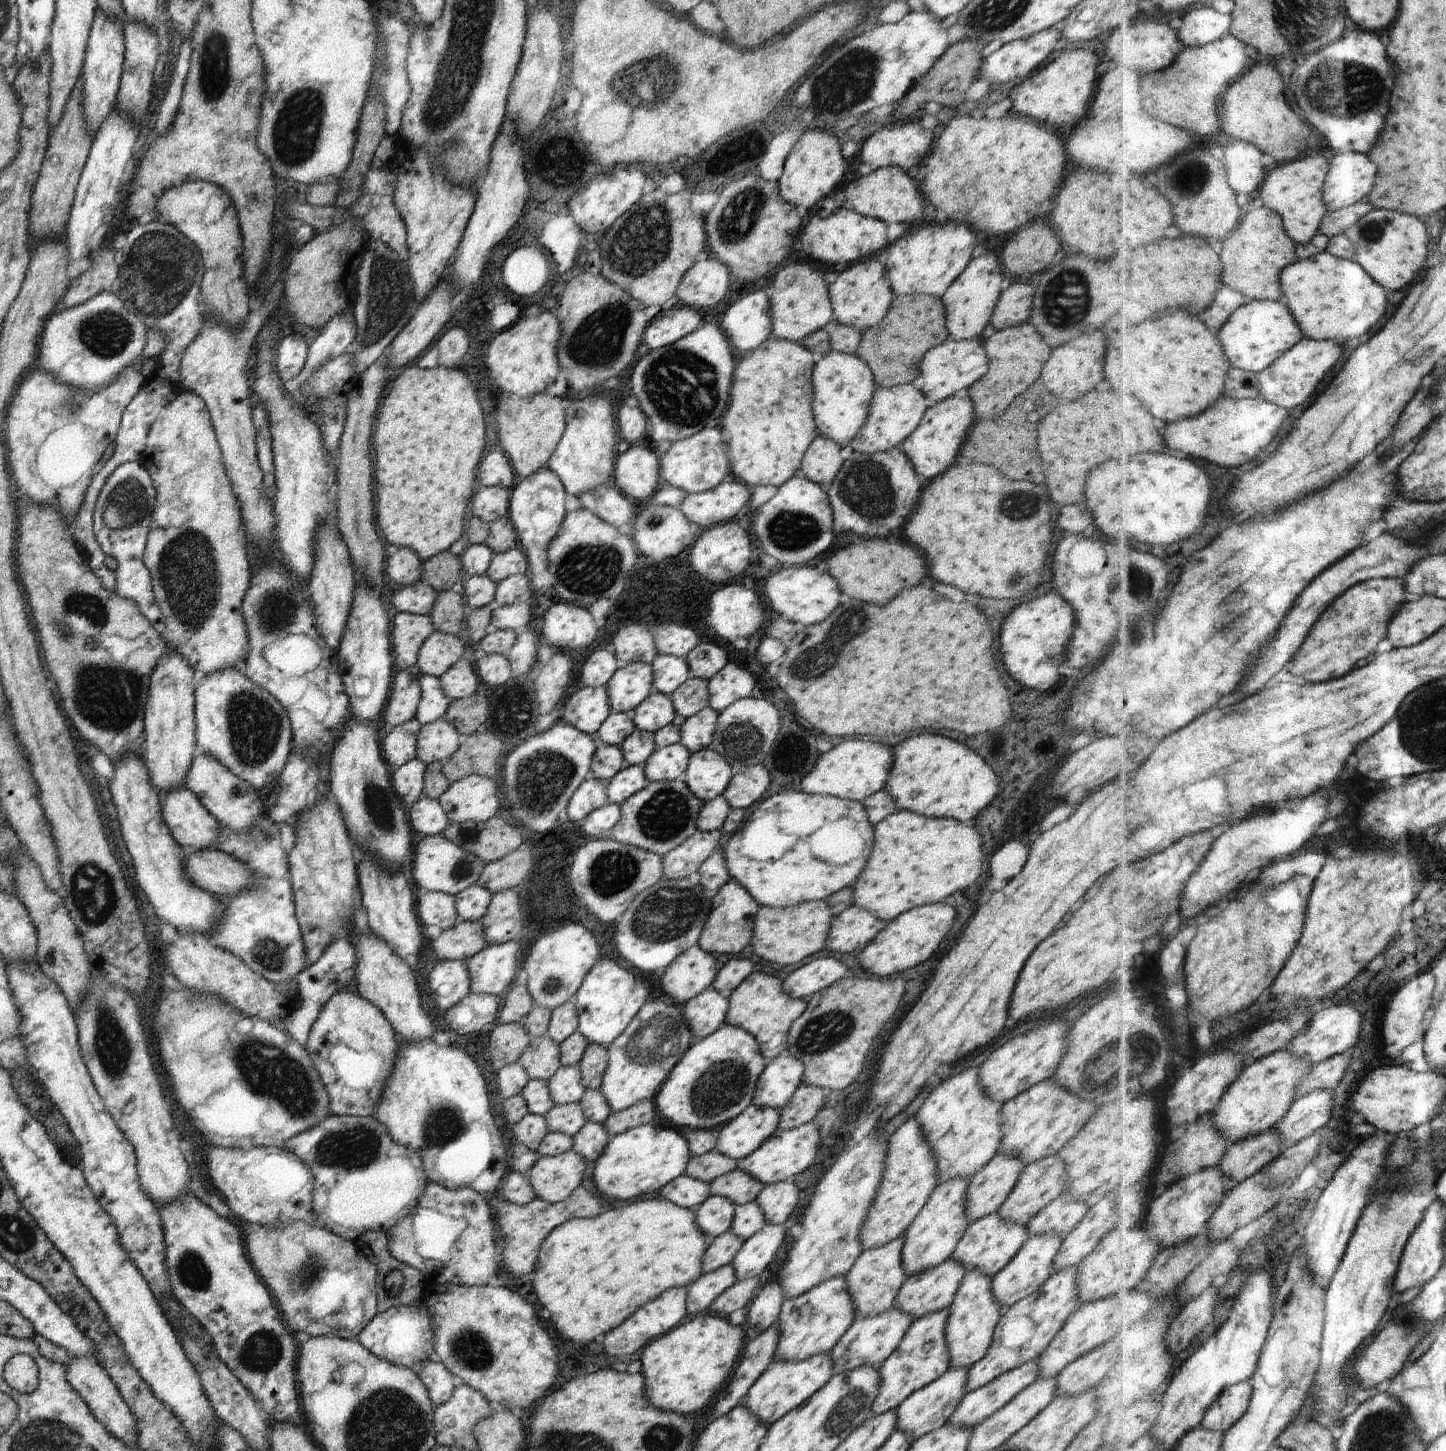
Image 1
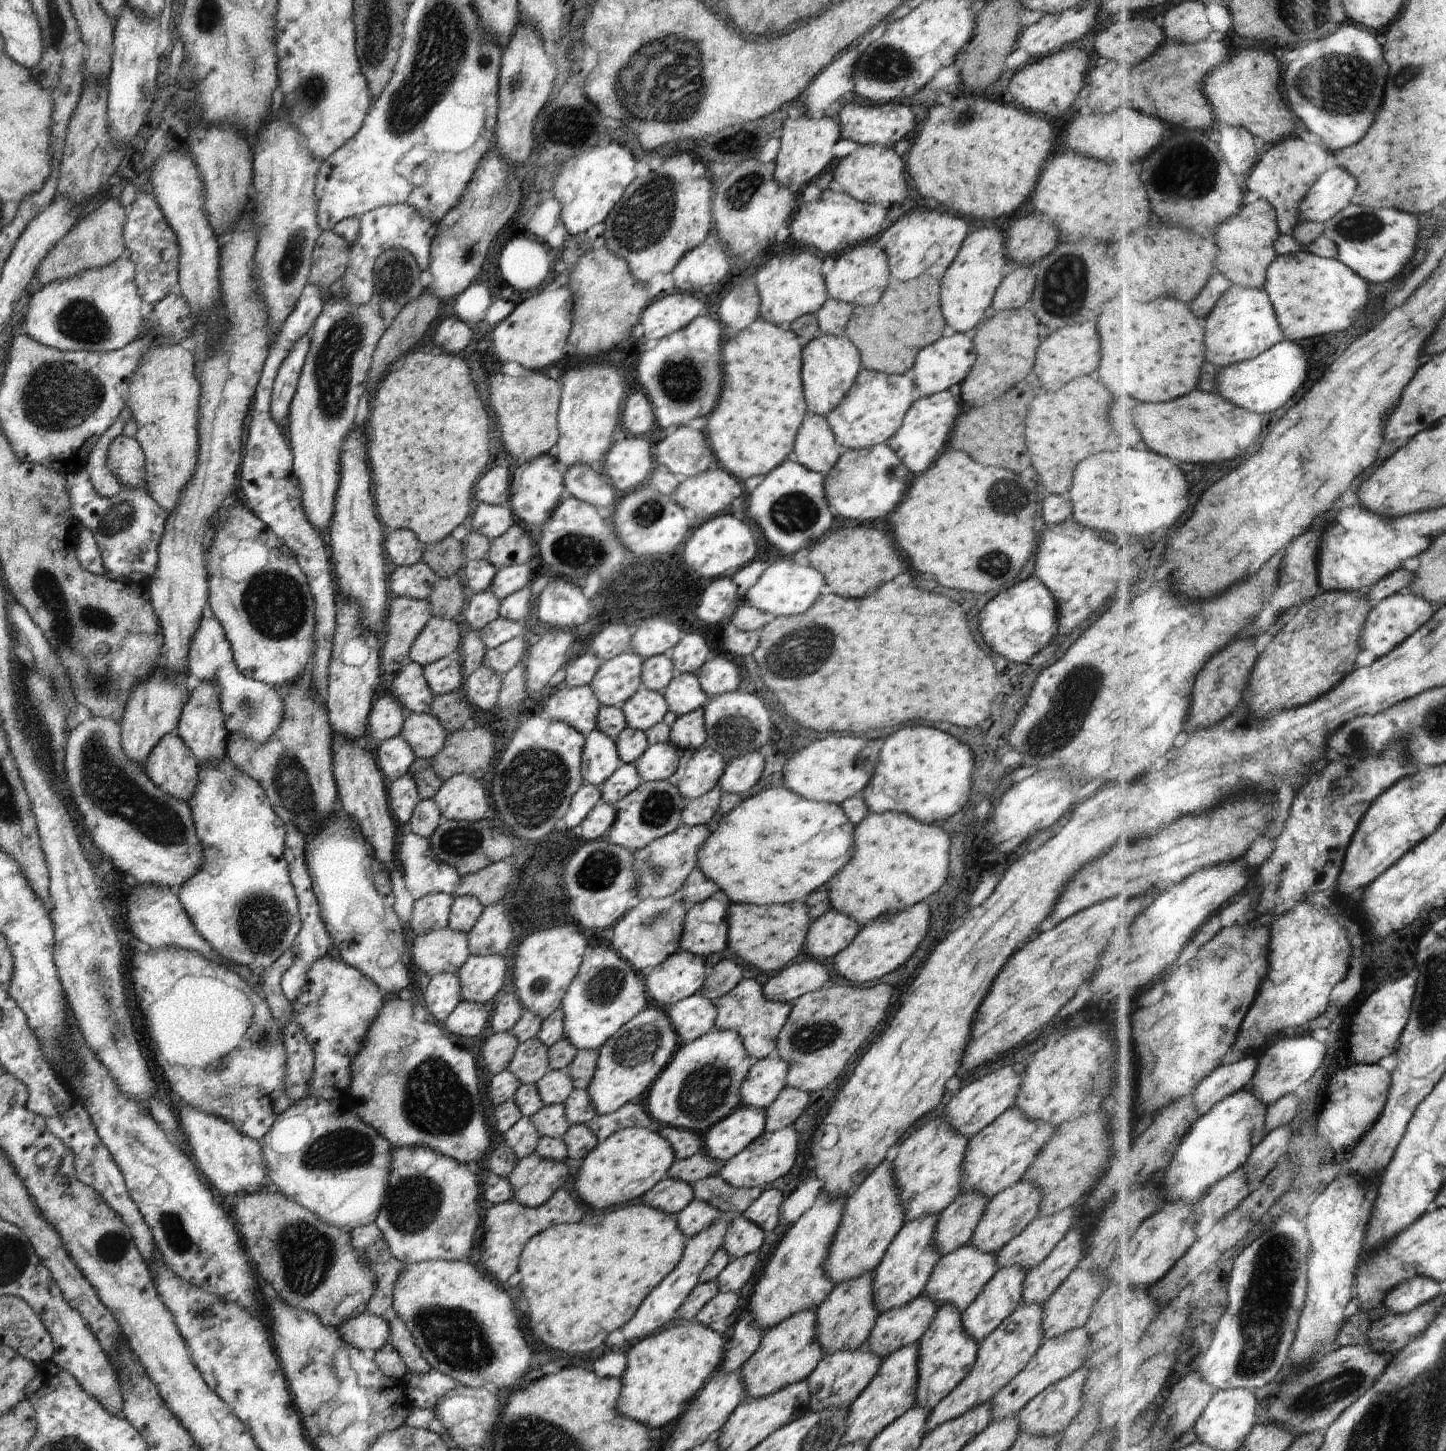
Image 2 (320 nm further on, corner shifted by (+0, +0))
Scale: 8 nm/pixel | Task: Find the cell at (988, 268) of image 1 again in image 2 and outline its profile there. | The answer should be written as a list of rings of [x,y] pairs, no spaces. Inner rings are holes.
[[[994,228],[971,230],[956,258],[941,278],[941,313],[946,324],[956,333],[971,335],[977,324],[983,320],[986,308],[992,304],[994,293],[1003,279],[1002,266],[1009,261],[1004,244],[1005,240],[998,236]]]

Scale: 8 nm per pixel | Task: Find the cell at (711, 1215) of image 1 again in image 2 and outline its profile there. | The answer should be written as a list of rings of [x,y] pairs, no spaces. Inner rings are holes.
[[[694,1199],[687,1204],[676,1215],[678,1228],[685,1234],[686,1238],[702,1232],[722,1217],[722,1212],[711,1204]]]

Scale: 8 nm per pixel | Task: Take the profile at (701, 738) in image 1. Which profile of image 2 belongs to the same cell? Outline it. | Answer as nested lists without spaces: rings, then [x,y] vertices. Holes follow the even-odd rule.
[[[700,707],[675,720],[668,741],[684,752],[686,749],[698,750],[706,739],[705,708]]]

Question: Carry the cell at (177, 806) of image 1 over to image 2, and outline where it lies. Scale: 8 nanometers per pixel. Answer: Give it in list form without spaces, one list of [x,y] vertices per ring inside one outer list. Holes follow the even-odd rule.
[[[168,733],[150,751],[143,767],[158,788],[188,802],[198,784],[199,765],[184,741]]]

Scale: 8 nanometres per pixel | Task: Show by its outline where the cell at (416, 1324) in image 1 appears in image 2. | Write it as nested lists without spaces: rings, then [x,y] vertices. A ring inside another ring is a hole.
[[[362,1313],[346,1318],[337,1327],[342,1340],[361,1351],[377,1351],[389,1342],[388,1323],[372,1313]]]

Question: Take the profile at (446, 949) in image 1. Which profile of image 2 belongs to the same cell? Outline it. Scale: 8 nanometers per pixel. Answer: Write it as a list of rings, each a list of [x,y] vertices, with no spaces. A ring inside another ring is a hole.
[[[450,927],[430,931],[423,935],[416,935],[412,944],[412,960],[414,967],[420,969],[428,977],[442,973],[456,975],[458,969],[468,960],[470,956],[467,933],[453,931]]]

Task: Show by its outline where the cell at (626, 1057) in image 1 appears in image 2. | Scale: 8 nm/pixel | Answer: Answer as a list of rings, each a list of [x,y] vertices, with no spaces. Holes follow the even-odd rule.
[[[649,1004],[629,1020],[598,1049],[596,1070],[587,1088],[595,1111],[607,1115],[623,1104],[638,1100],[656,1080],[659,1072],[672,1060],[683,1040],[676,1034],[665,1009]]]

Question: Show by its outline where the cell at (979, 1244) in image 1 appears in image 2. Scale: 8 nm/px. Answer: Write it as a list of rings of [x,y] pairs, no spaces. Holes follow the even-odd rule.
[[[968,1244],[938,1259],[921,1296],[932,1299],[938,1307],[954,1305],[960,1312],[964,1312],[998,1269],[994,1253],[982,1252]]]

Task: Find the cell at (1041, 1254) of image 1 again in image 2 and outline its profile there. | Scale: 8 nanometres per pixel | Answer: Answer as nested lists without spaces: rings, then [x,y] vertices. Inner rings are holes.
[[[1011,1266],[1001,1268],[989,1280],[976,1300],[968,1305],[968,1308],[961,1312],[961,1324],[964,1332],[970,1335],[978,1344],[980,1344],[989,1334],[992,1334],[1018,1307],[1022,1305],[1022,1289],[1025,1276],[1028,1270]]]

